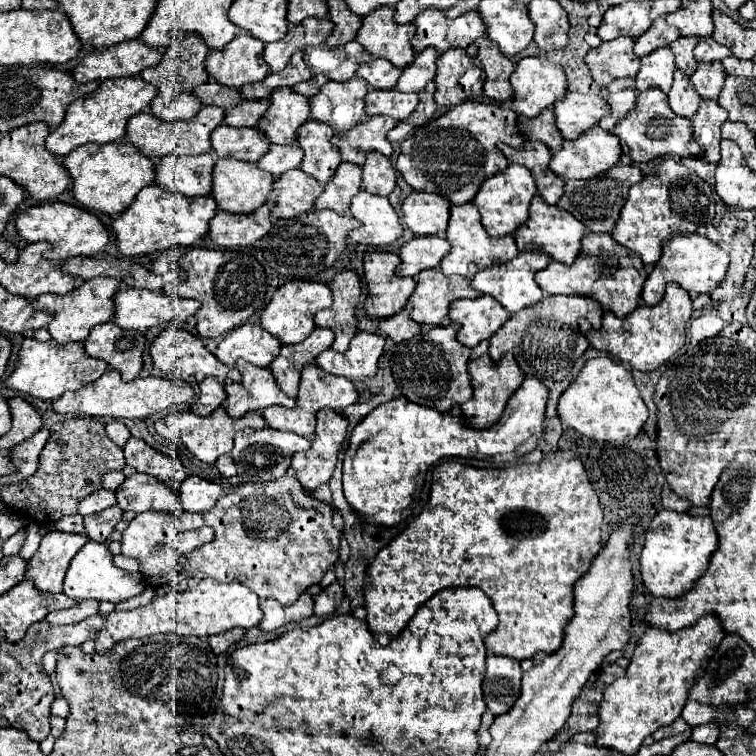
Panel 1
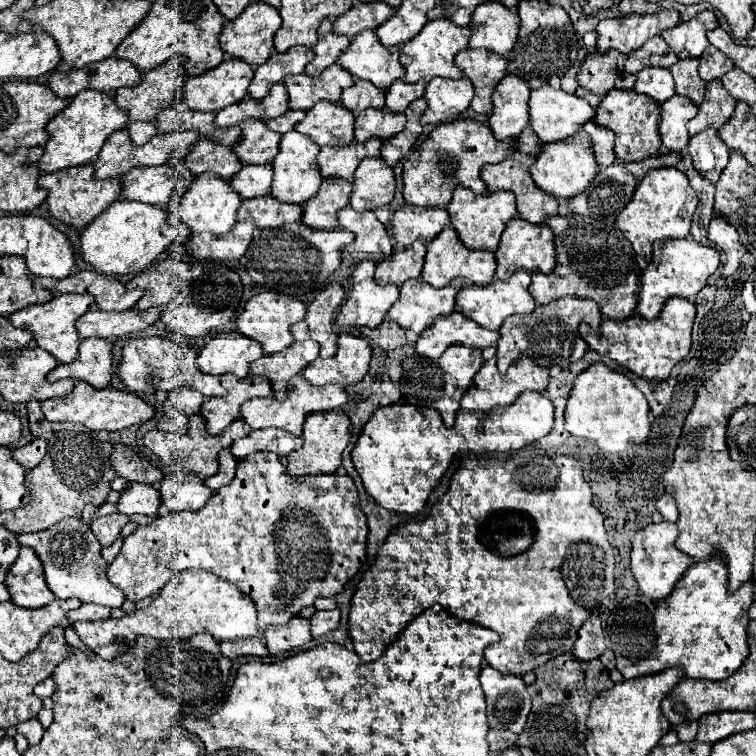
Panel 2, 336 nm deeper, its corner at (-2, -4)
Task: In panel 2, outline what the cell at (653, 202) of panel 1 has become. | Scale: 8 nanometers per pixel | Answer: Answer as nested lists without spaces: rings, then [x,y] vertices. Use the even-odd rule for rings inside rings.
[[[654,169],[646,173],[646,177],[636,187],[630,203],[618,213],[616,225],[624,233],[624,237],[632,243],[634,251],[642,255],[646,261],[652,257],[652,243],[658,239],[684,239],[690,233],[690,221],[694,209],[698,205],[696,193],[688,183],[688,177],[674,169]]]

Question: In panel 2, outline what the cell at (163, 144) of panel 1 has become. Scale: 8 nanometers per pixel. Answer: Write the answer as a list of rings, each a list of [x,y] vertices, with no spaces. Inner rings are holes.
[[[120,129],[120,131],[112,133],[112,135],[106,139],[102,151],[98,153],[96,161],[92,163],[92,167],[94,167],[94,177],[96,177],[96,179],[108,179],[108,177],[120,179],[120,177],[126,175],[132,167],[164,165],[164,163],[168,163],[170,155],[172,155],[174,151],[176,151],[180,157],[184,157],[186,151],[190,149],[190,145],[192,145],[196,139],[200,139],[200,135],[196,135],[194,131],[184,131],[184,133],[170,133],[170,135],[156,135],[156,137],[152,137],[146,145],[134,145],[134,143],[130,141],[128,131],[126,131],[126,129]]]

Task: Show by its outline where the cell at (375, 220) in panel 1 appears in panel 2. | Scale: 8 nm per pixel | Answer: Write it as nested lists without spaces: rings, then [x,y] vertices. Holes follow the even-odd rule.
[[[344,207],[338,213],[338,223],[342,229],[352,231],[356,235],[356,243],[358,243],[356,251],[384,255],[384,257],[392,253],[390,237],[384,225],[376,219],[374,211],[354,211],[352,207]]]

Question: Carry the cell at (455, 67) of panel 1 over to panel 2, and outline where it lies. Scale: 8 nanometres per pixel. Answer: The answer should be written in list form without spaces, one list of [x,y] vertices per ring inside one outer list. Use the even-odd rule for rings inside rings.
[[[432,79],[426,85],[424,99],[428,103],[428,109],[422,115],[422,123],[428,125],[438,125],[444,121],[452,121],[460,117],[472,101],[472,83],[468,79]]]

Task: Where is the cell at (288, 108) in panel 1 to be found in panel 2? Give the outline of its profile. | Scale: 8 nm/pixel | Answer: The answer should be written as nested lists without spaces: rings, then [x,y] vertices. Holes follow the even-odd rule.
[[[248,119],[240,125],[242,135],[234,147],[234,153],[244,165],[264,165],[272,163],[278,151],[280,133],[274,133],[258,119]]]

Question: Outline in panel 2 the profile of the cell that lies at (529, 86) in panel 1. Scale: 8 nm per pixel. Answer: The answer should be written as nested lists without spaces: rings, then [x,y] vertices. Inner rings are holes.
[[[506,75],[492,93],[492,113],[488,127],[498,141],[518,137],[528,125],[528,95],[526,81]]]

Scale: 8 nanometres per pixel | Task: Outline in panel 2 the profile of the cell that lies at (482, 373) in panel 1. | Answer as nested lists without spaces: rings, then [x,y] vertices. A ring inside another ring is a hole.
[[[520,357],[516,363],[510,365],[510,369],[506,373],[500,373],[496,369],[496,359],[488,359],[480,367],[480,371],[474,375],[472,385],[466,389],[464,397],[460,399],[460,407],[468,409],[468,411],[490,411],[496,407],[506,407],[506,405],[514,403],[516,397],[526,389],[544,391],[548,387],[548,379],[550,379],[548,369],[536,367],[536,363],[530,357]]]

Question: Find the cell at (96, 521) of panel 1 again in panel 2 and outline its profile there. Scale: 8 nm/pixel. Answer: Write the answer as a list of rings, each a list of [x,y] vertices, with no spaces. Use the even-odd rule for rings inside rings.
[[[112,513],[112,515],[108,515],[108,517],[98,517],[98,519],[94,519],[94,521],[90,523],[90,527],[92,527],[96,539],[100,541],[100,545],[102,545],[102,547],[108,547],[108,545],[120,535],[120,529],[122,529],[128,521],[130,521],[130,519],[128,519],[126,515],[122,515],[122,513]]]

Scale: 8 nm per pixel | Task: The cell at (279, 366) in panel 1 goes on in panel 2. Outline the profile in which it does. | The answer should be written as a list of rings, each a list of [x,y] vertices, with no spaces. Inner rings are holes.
[[[312,339],[294,341],[292,347],[286,347],[286,351],[260,357],[256,363],[252,363],[250,373],[270,379],[274,399],[284,399],[288,381],[298,375],[308,363],[312,363],[318,357],[318,351],[320,347],[316,347],[316,341]]]

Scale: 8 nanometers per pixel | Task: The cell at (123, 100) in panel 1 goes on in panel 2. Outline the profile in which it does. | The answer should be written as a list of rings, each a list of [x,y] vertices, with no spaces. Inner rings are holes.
[[[80,91],[66,109],[48,121],[48,143],[44,145],[44,155],[38,163],[40,171],[54,173],[66,167],[92,163],[98,157],[108,135],[126,127],[126,117],[128,115],[124,115],[124,111],[118,111],[110,95],[104,95],[100,91]]]

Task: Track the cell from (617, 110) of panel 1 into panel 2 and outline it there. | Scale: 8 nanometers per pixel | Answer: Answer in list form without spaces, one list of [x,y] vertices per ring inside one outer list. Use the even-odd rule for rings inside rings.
[[[588,121],[584,123],[582,127],[590,139],[592,139],[592,145],[594,145],[594,155],[596,155],[596,163],[600,167],[608,167],[616,161],[616,155],[614,155],[614,135],[612,131],[608,131],[606,127],[596,127],[596,123]]]

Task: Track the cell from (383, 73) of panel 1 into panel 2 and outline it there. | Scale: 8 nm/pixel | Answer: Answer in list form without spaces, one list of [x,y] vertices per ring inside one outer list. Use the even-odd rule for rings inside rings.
[[[354,79],[354,85],[342,91],[340,103],[352,111],[354,115],[358,115],[364,109],[384,109],[384,91],[372,87],[372,83],[362,81],[362,79]]]

